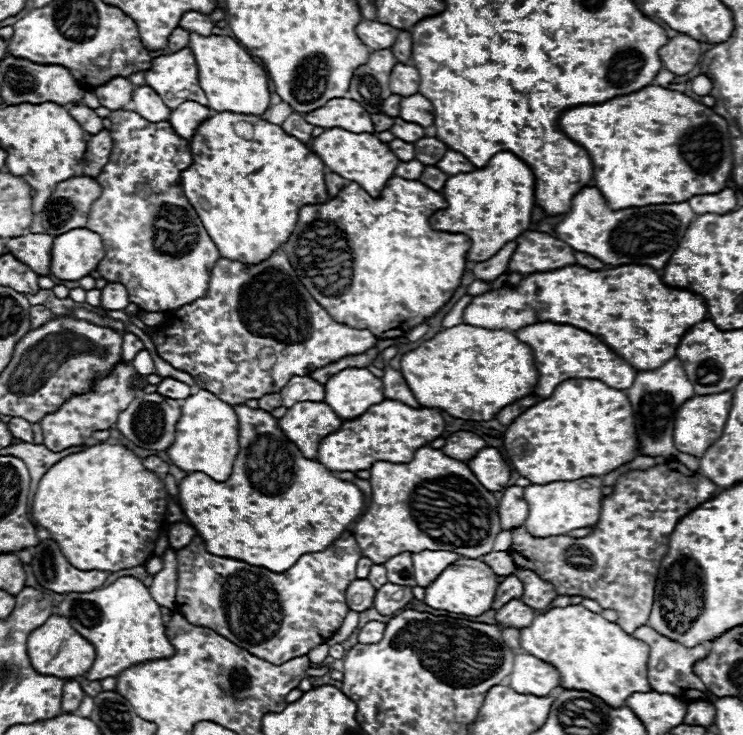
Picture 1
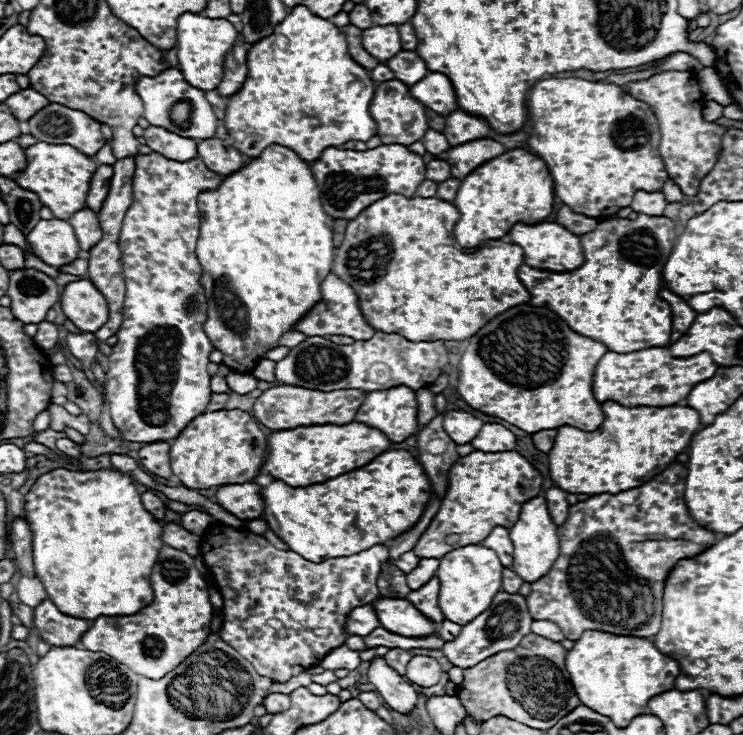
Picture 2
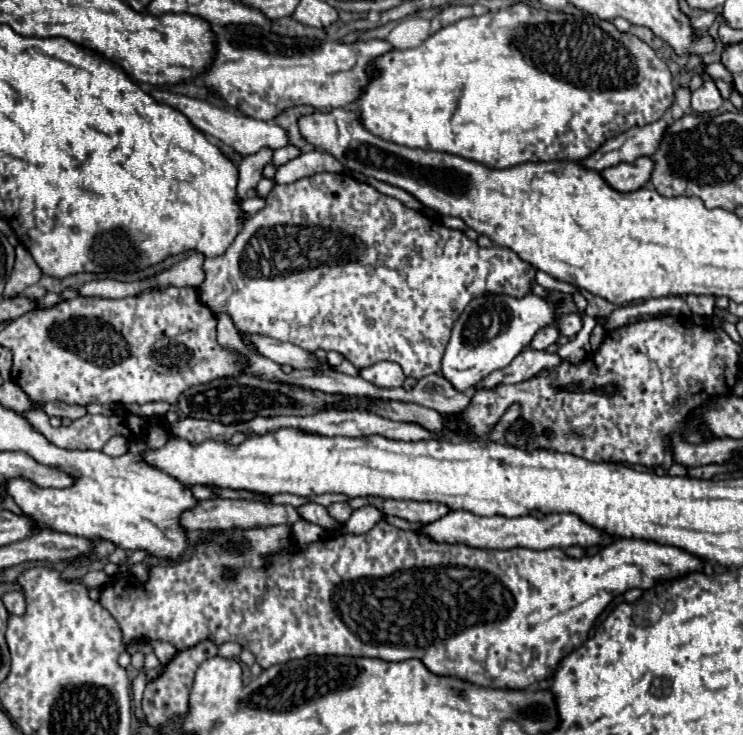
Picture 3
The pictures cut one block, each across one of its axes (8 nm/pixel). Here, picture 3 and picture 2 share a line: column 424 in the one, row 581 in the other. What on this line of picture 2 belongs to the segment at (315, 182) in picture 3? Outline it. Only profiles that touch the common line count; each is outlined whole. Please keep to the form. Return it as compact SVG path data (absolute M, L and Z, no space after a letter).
M216 522L200 542L200 556L212 570L216 584L224 596L226 620L222 630L218 632L220 638L234 650L238 650L258 674L268 676L274 682L286 682L306 668L320 664L320 660L332 648L344 644L344 622L348 618L348 612L352 612L356 606L370 604L380 596L376 580L380 574L380 564L388 558L388 546L378 544L352 556L310 562L292 550L274 548L264 536Z

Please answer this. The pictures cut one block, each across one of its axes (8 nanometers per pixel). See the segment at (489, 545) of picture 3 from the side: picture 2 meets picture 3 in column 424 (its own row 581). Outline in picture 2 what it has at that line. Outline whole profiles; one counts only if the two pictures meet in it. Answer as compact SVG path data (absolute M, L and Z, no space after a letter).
M536 496L522 506L522 512L520 512L516 524L510 528L510 536L514 542L514 554L512 554L514 562L510 568L524 582L530 582L530 584L540 580L542 576L546 576L560 554L560 540L556 534L556 524L552 522L552 518L548 514L548 506L546 506L544 496Z

